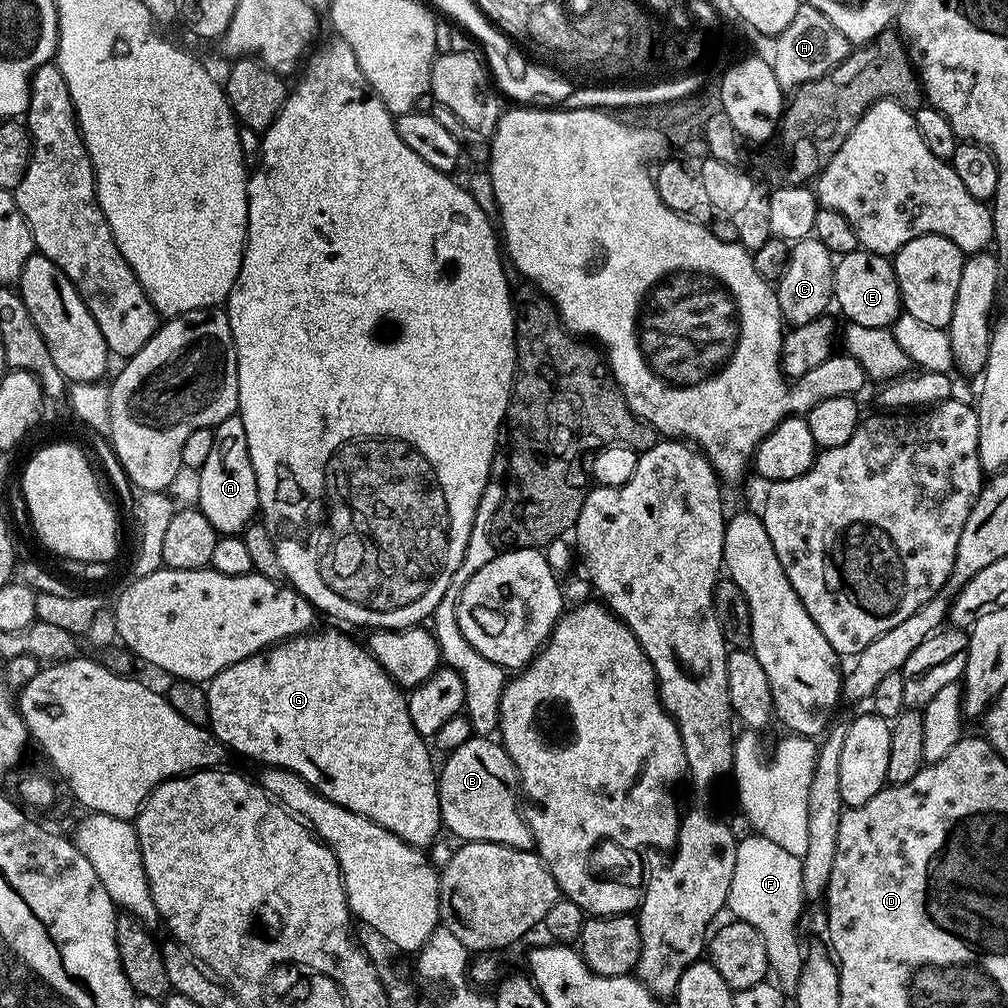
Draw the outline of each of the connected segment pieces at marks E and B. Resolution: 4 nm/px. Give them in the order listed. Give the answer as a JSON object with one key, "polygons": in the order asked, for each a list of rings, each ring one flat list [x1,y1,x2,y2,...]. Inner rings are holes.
{"polygons":[[[857,250,839,257,835,266,832,295,835,307,840,307,841,314,845,316,843,319,847,323,887,328,901,315,900,287,889,257]],[[472,735,462,746,443,757,444,765,438,768,438,802,440,803,440,823,457,836,460,842,490,842,507,848,533,847,530,826,524,820,521,801,518,799,518,777,510,754,499,739]]]}

